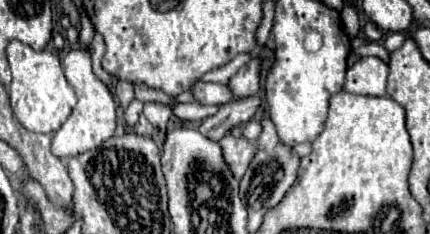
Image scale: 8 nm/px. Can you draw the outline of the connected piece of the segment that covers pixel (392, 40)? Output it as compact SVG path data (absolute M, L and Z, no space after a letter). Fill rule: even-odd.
M402 32L386 34L386 36L384 36L384 48L386 48L388 52L394 52L394 50L398 50L398 48L404 44L404 40L406 40L406 36L404 36Z

